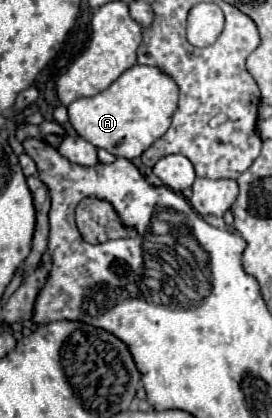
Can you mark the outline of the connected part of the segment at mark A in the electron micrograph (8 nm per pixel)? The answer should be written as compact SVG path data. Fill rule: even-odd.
M133 65L105 91L93 97L73 101L69 109L69 123L89 143L107 149L109 153L133 159L139 157L155 139L159 139L171 125L171 115L177 107L179 89L169 75L157 67Z

